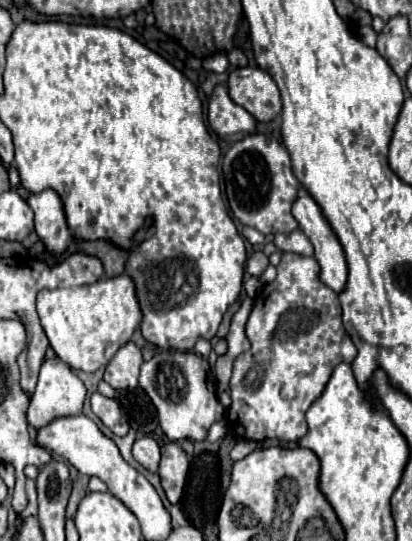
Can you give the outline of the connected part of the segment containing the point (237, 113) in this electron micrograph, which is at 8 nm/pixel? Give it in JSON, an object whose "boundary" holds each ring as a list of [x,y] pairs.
{"boundary":[[[218,84],[210,96],[208,106],[208,122],[210,128],[226,142],[236,142],[240,136],[232,136],[238,132],[250,134],[256,130],[256,120],[242,106],[230,100],[226,84]]]}

